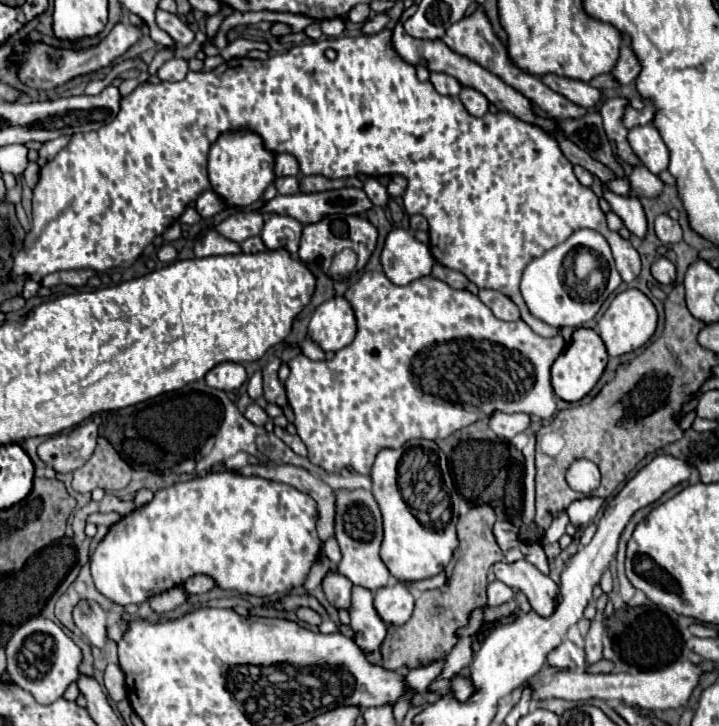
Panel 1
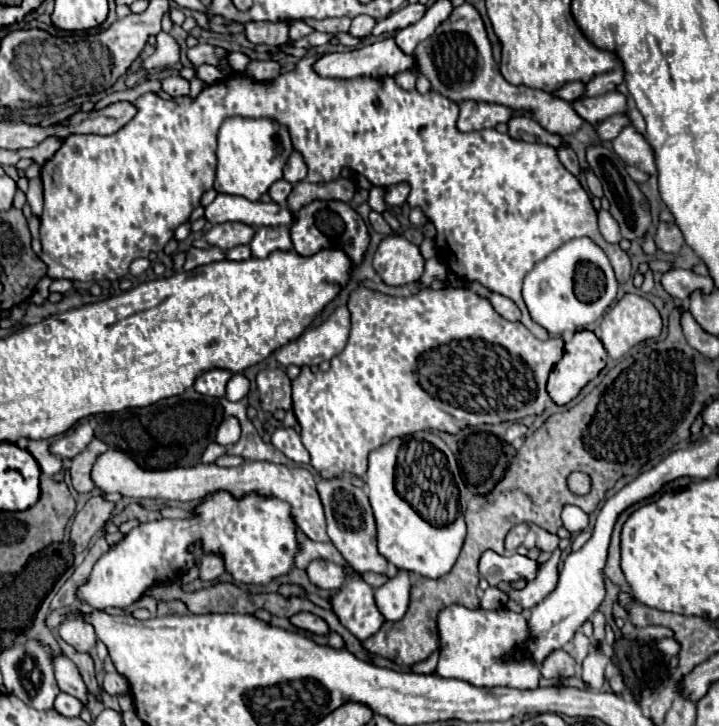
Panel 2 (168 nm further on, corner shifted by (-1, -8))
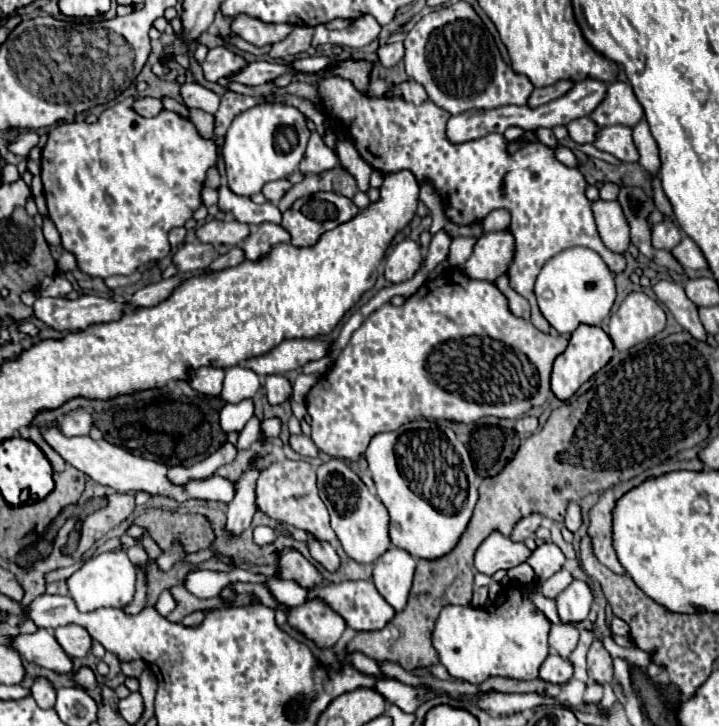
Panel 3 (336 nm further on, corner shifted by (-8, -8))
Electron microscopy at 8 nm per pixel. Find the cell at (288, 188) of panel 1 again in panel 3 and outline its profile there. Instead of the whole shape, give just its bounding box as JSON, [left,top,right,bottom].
[262,180,292,206]

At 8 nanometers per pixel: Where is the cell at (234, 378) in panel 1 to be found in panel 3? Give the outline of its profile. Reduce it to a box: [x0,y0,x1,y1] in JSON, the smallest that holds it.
[190,366,224,396]

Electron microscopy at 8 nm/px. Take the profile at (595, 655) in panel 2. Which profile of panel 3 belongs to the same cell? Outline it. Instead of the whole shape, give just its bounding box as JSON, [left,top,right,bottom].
[584,680,604,704]

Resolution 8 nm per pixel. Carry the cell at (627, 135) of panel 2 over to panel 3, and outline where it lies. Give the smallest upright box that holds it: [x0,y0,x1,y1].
[596,126,638,162]

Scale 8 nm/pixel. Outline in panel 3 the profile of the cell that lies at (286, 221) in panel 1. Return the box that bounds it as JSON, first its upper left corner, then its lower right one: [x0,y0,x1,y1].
[240,222,290,260]

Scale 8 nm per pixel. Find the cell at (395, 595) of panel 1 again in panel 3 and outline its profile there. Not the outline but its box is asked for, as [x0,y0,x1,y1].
[374,548,416,612]

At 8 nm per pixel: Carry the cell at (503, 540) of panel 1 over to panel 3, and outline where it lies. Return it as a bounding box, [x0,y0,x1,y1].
[510,514,542,542]

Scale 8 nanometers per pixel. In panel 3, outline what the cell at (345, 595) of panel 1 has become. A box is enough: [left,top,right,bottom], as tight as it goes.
[308,540,340,572]

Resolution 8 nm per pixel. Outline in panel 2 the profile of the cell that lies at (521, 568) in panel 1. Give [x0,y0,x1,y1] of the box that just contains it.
[479,550,537,586]

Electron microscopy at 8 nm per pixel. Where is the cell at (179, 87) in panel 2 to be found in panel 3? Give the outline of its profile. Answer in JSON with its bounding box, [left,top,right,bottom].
[180,82,220,114]

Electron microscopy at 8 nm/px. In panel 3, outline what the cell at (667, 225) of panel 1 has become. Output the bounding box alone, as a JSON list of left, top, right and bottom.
[652,220,682,250]

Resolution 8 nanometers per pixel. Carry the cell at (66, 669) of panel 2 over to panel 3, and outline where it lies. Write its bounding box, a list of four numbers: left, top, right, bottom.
[12,628,74,676]

